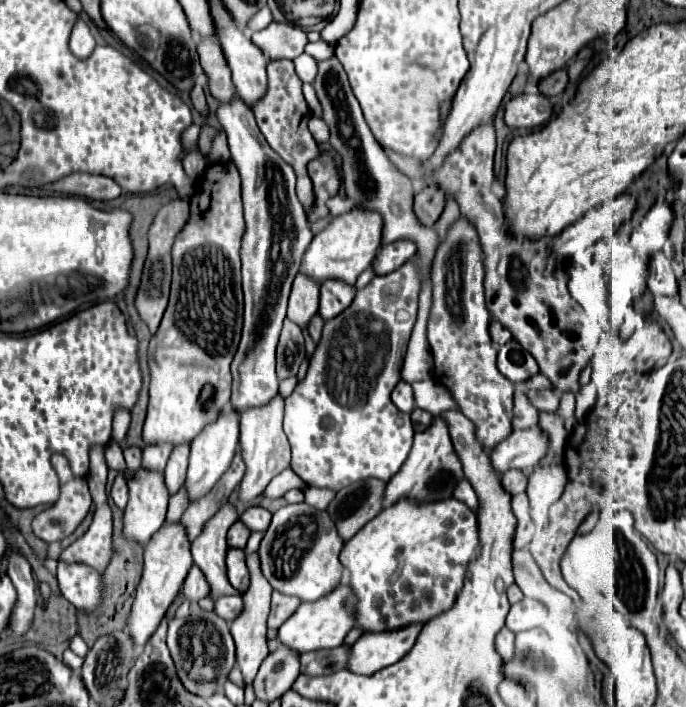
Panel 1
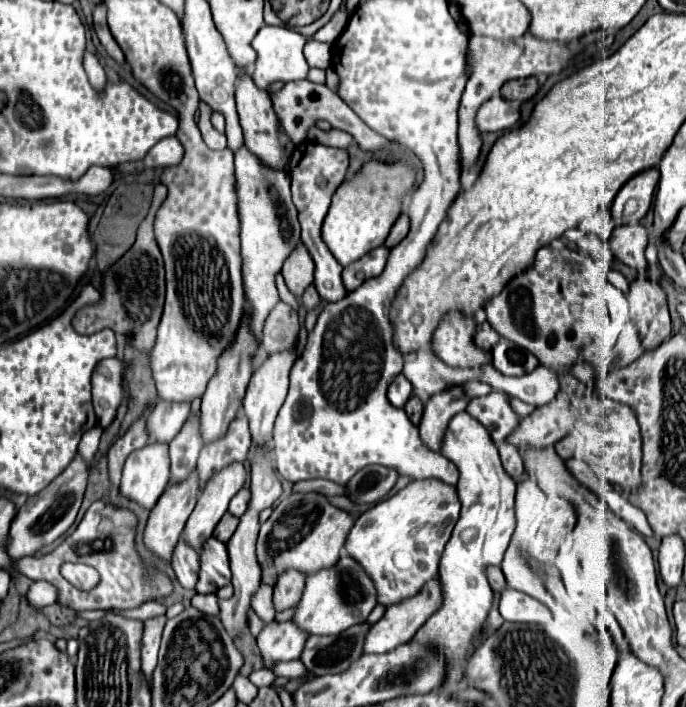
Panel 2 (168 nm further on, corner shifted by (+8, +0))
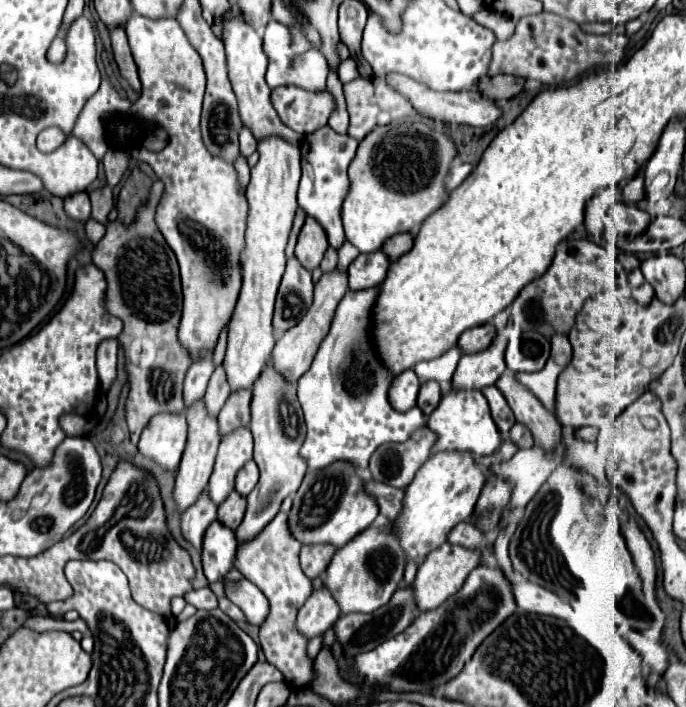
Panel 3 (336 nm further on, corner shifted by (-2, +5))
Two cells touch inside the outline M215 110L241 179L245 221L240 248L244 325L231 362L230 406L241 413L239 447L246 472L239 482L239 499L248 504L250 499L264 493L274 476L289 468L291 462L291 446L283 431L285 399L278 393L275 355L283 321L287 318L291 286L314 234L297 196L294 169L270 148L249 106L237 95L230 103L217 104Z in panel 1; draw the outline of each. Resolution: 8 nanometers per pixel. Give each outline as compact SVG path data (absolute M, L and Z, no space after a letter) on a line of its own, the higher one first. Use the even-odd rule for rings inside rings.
M237 95L230 103L217 104L215 110L241 179L245 221L240 248L244 325L231 362L230 403L234 410L243 413L245 409L265 405L279 391L275 372L276 349L283 321L287 318L291 286L314 234L308 225L308 214L297 196L294 169L270 148L249 106Z
M279 393L274 395L263 406L245 409L240 415L239 447L242 450L246 464L246 472L239 482L239 499L248 504L250 499L264 493L269 482L289 468L291 462L291 446L283 431L283 417L285 414L285 399Z

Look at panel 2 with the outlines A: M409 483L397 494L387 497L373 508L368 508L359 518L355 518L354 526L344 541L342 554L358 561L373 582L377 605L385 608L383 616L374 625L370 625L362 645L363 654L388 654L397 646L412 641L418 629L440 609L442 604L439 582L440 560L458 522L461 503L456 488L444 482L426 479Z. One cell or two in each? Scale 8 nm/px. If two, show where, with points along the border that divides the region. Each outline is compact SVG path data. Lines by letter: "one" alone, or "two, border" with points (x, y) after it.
A: two, border (438, 577), (431, 579), (418, 593), (405, 597), (385, 609)

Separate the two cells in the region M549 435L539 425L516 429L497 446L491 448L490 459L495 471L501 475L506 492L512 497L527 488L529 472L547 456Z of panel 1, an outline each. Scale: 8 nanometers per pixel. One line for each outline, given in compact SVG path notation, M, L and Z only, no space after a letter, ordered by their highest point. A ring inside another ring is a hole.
M539 425L516 429L491 448L490 459L500 475L510 469L531 472L547 456L549 435Z
M510 469L501 475L501 482L506 492L509 492L514 497L515 494L520 494L526 490L528 478L528 472L519 469Z

